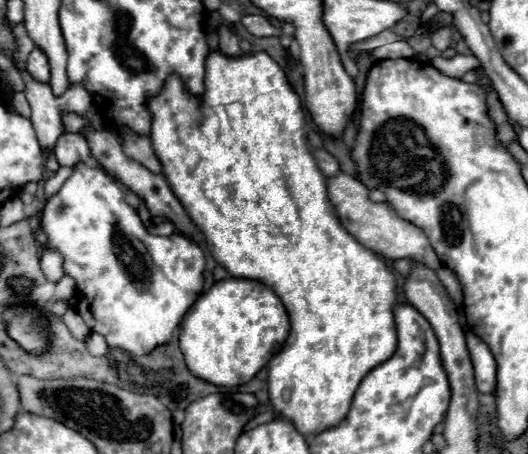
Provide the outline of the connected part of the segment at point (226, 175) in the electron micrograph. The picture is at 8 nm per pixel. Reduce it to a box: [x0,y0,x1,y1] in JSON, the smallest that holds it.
[146,51,396,437]

